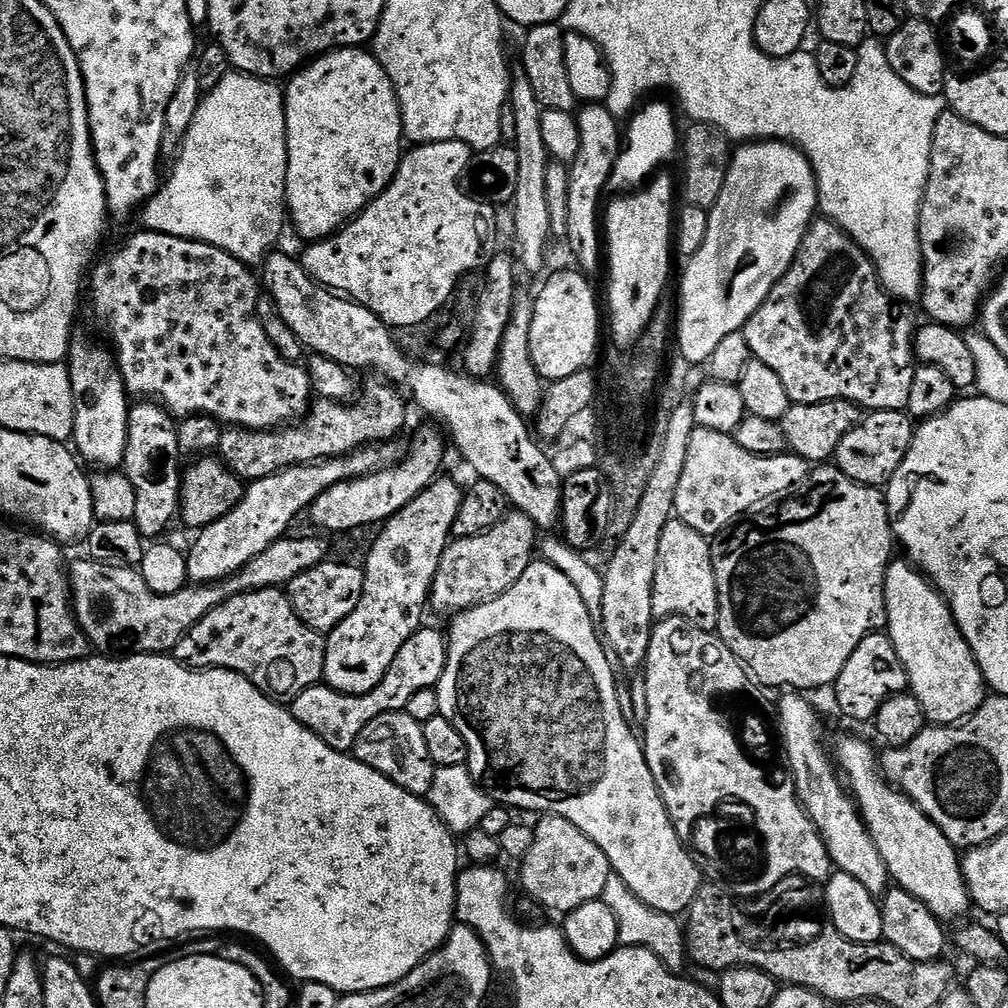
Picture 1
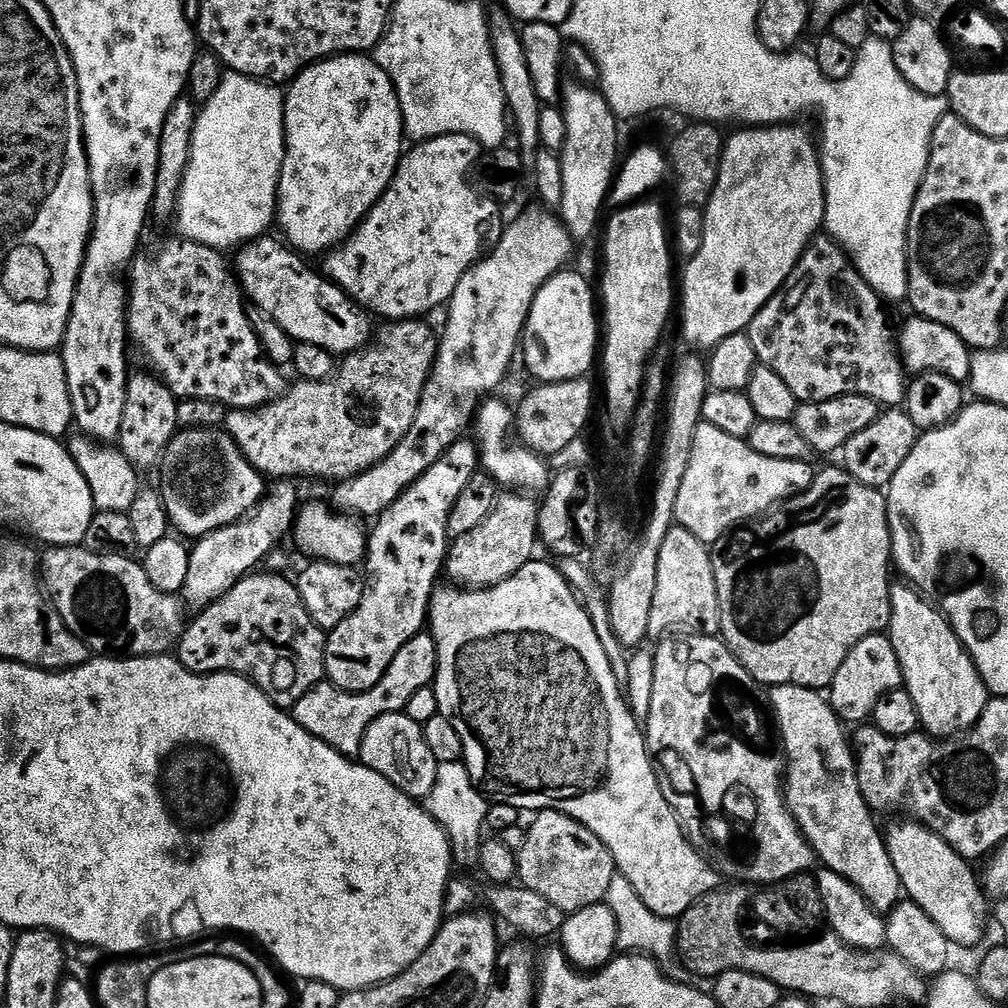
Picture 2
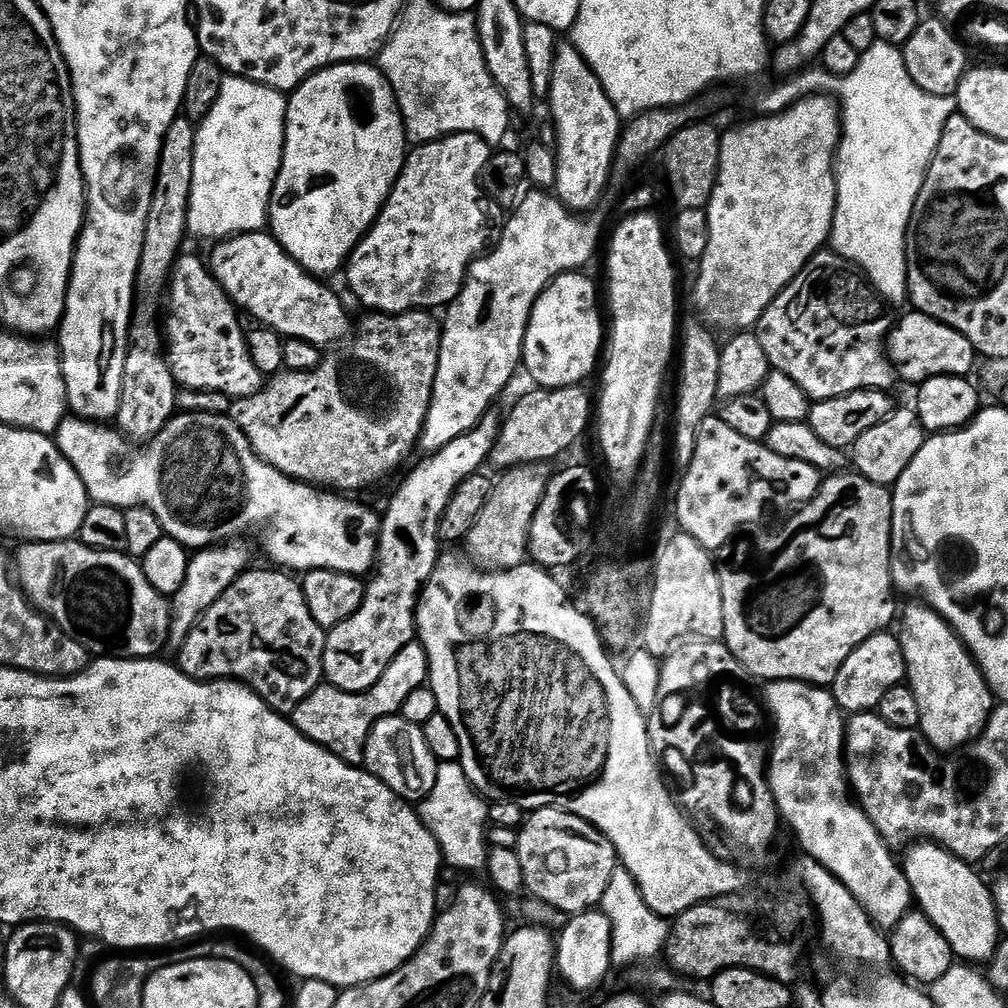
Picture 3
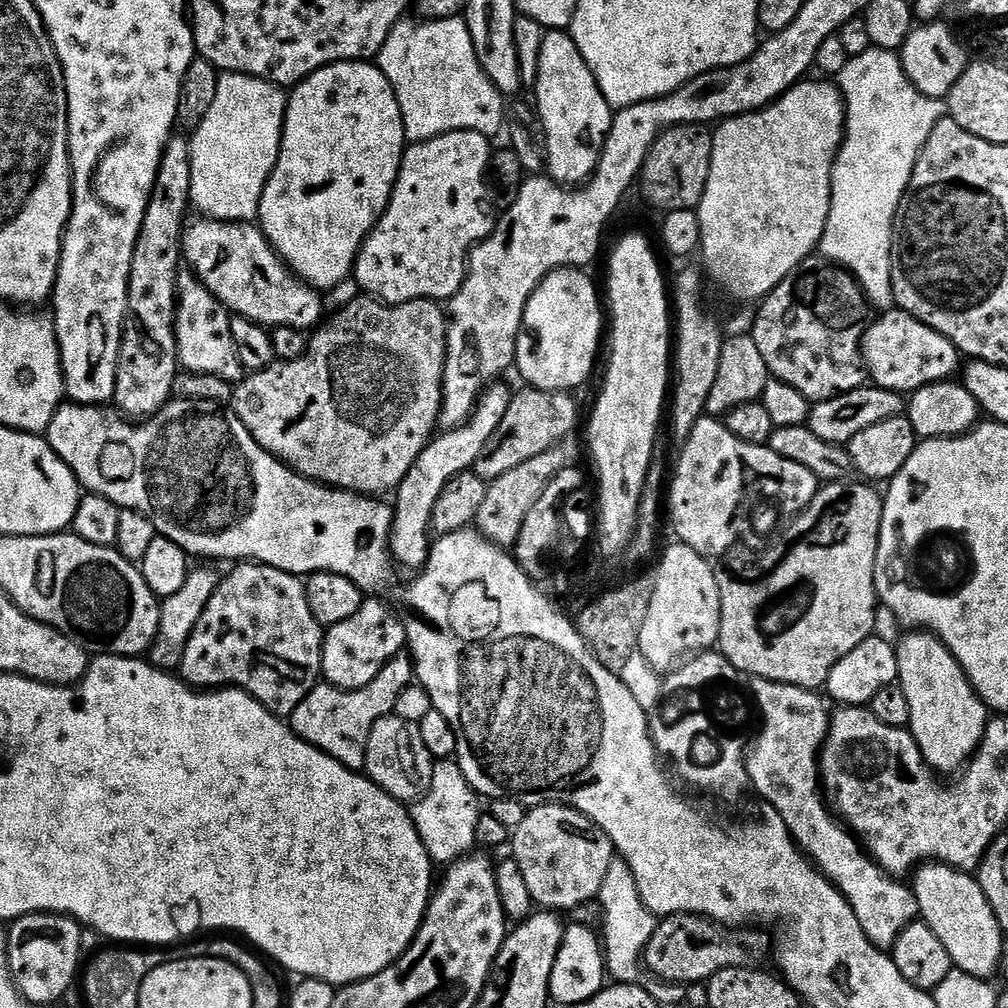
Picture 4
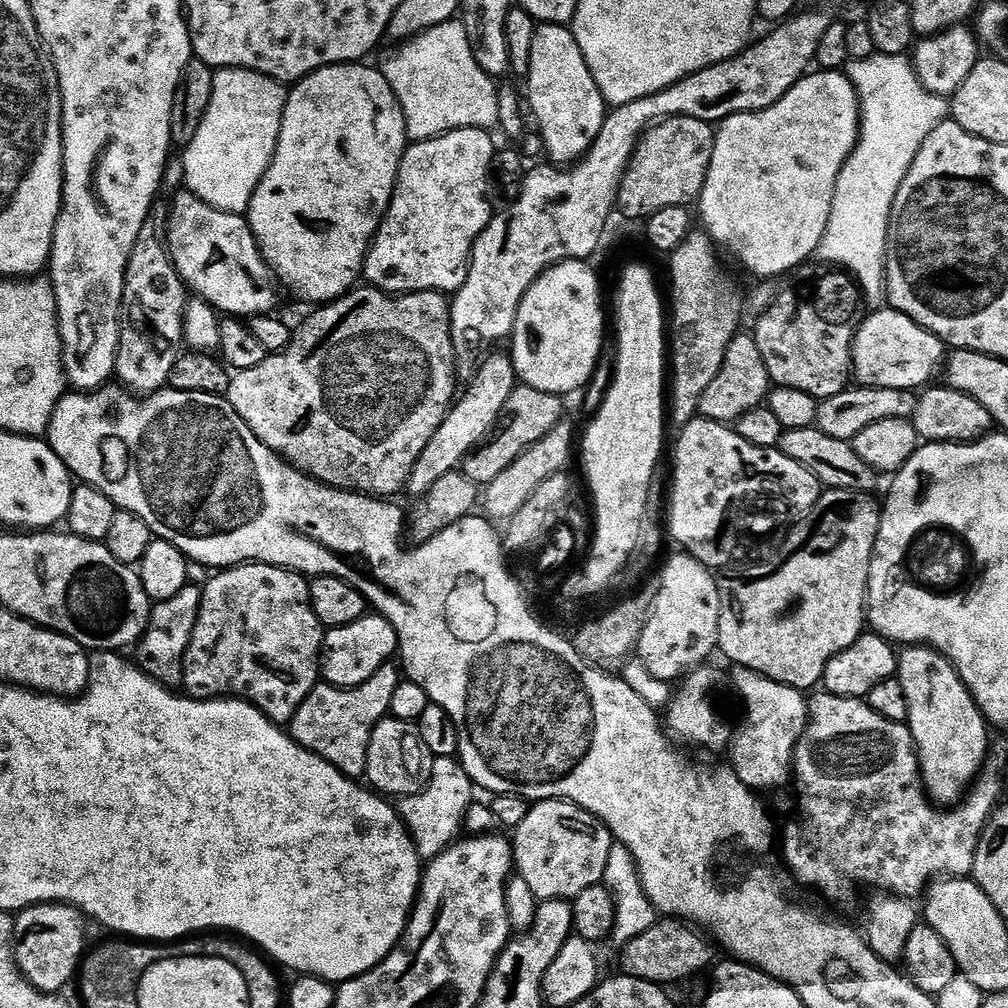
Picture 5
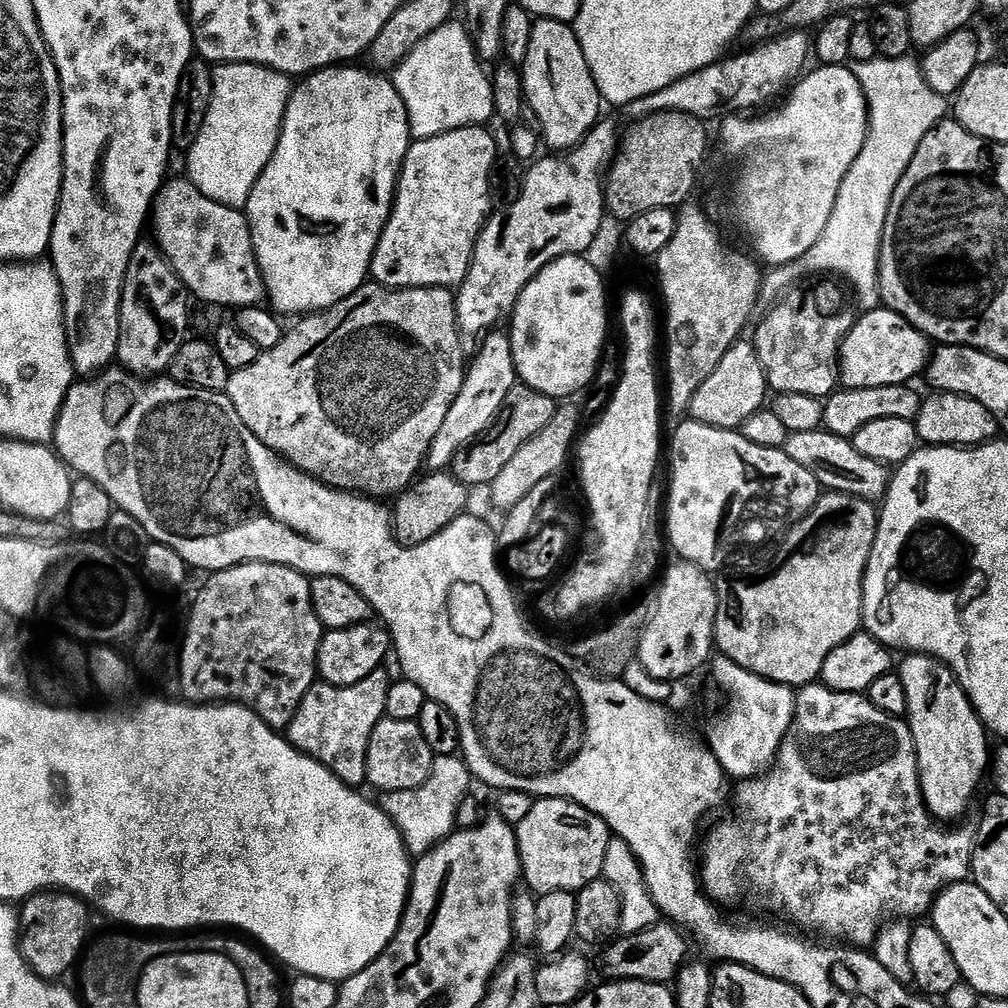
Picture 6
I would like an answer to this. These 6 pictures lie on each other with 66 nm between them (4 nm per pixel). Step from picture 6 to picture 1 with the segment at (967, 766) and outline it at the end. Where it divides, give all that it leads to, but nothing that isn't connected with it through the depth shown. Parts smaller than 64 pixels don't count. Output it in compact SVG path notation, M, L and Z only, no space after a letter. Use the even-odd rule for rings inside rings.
M904 558L889 563L884 597L888 612L886 635L906 670L908 688L918 698L925 721L932 726L956 726L967 720L983 706L986 685L982 670L944 597L923 572Z

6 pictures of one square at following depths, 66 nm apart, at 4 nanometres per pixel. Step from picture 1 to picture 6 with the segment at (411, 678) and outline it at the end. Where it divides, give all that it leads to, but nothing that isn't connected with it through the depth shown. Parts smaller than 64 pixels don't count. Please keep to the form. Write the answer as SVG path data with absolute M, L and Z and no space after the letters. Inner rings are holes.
M387 667L374 670L362 682L354 682L354 686L334 686L317 682L305 694L302 702L296 707L294 718L286 729L286 739L299 752L305 752L320 764L330 769L344 784L363 785L368 778L368 747L370 734L374 734L374 726L385 719L386 700L394 683L388 677Z

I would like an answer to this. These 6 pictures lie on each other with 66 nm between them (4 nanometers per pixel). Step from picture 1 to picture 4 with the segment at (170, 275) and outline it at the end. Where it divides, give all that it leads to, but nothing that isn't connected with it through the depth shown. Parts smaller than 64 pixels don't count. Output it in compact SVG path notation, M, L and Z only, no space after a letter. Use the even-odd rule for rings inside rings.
M184 270L175 277L176 287L176 358L179 367L185 372L198 374L214 374L229 382L236 382L245 375L242 362L238 358L238 350L234 346L234 334L230 332L232 316L228 307L221 300L210 294L208 287L191 271Z

